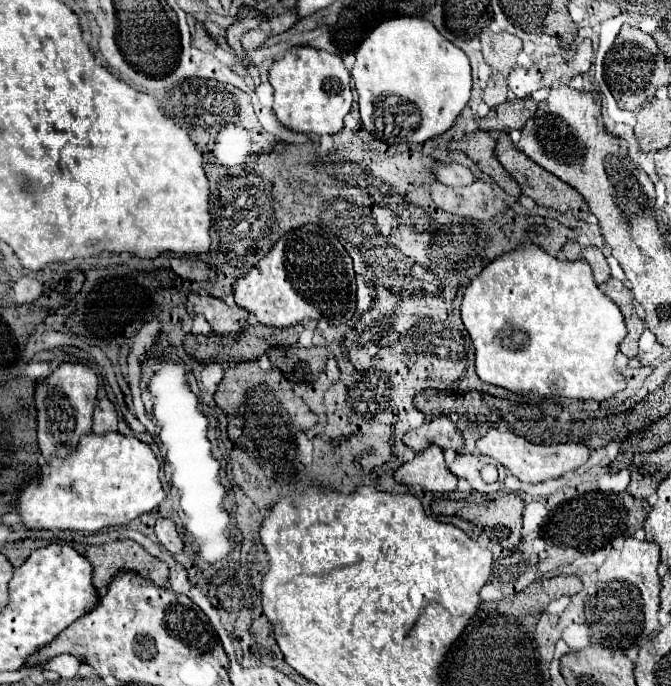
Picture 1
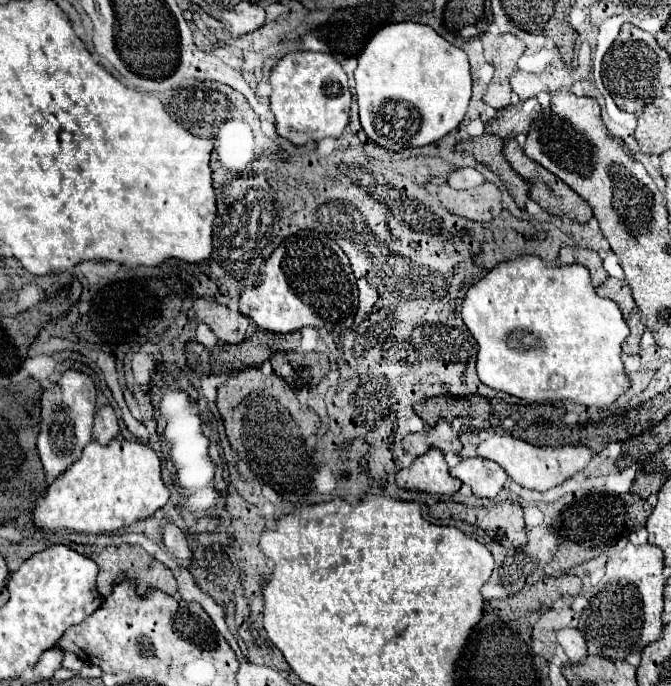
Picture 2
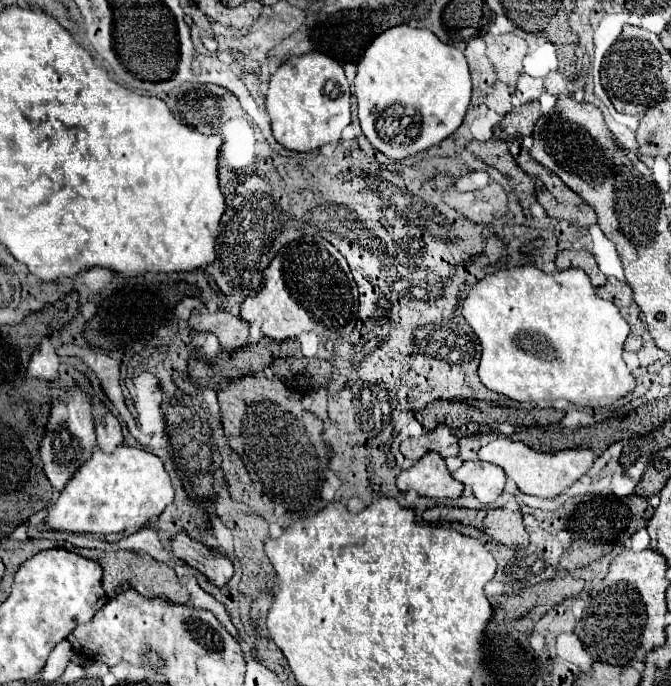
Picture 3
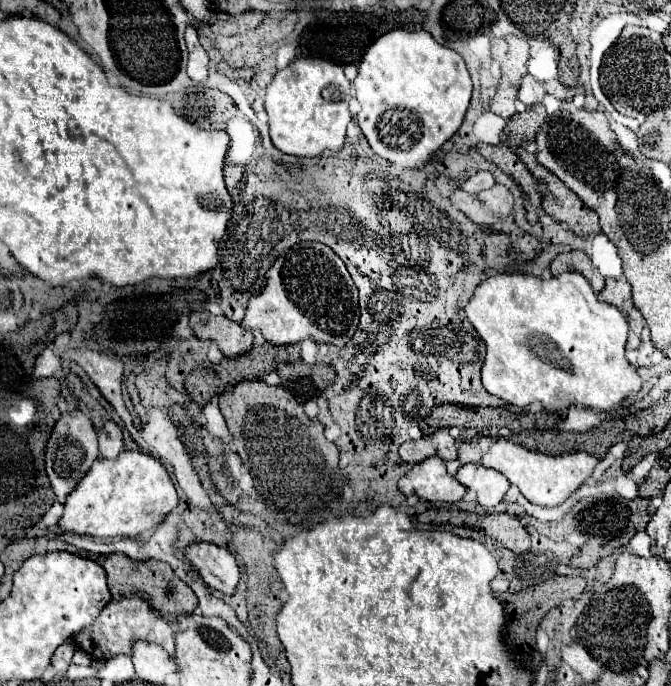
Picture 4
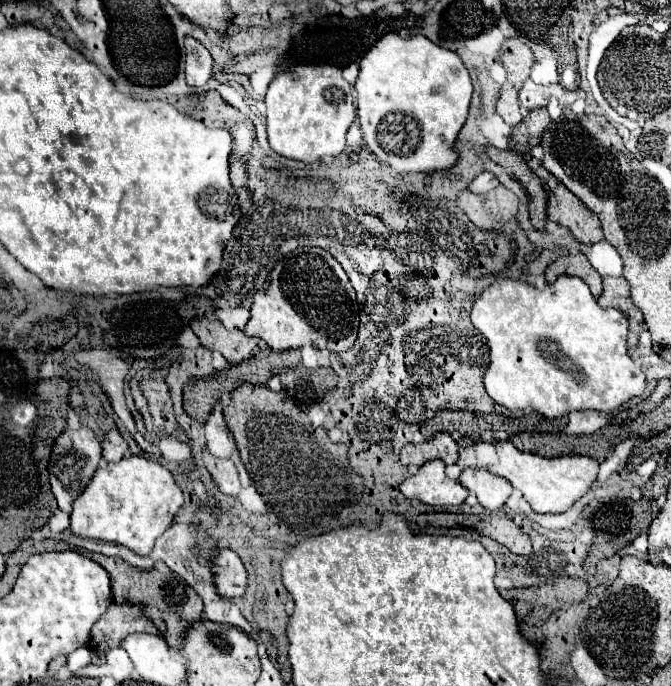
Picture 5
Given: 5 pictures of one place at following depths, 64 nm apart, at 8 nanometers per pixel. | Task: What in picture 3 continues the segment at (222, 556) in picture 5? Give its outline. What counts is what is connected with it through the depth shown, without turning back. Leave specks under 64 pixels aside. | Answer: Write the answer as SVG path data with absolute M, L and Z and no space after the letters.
M184 532L172 540L172 550L178 558L182 558L186 564L202 572L218 588L224 588L234 576L234 564L226 554L214 548L208 548L202 542L192 540Z

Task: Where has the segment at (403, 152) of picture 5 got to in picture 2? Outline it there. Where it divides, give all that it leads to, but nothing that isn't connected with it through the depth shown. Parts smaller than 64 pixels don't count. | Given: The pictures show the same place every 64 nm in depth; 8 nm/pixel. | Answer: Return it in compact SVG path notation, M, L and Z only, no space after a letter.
M414 22L388 24L378 30L358 56L354 82L362 130L390 152L438 142L458 128L472 88L468 56L430 26Z

